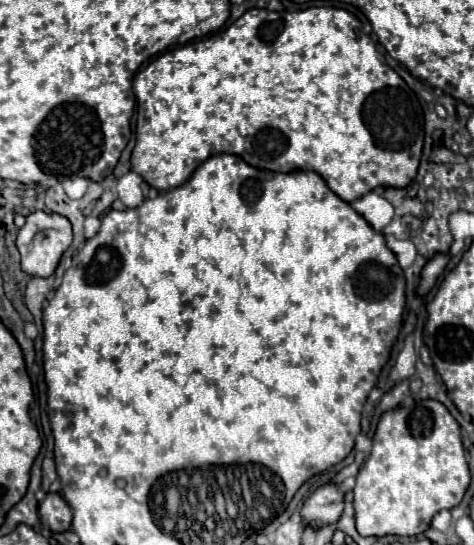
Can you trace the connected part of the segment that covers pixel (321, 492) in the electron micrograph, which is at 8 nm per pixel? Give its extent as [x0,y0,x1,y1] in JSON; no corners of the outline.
[301,485,343,527]

